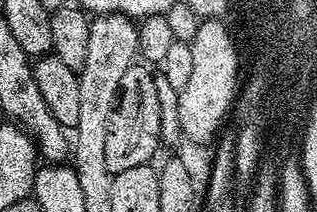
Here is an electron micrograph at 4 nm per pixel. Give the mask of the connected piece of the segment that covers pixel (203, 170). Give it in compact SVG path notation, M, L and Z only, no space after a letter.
M208 19L208 20L202 20L199 24L198 30L196 31L196 34L193 37L193 40L189 43L192 49L193 53L193 68L192 72L190 74L190 78L188 82L185 84L185 87L183 87L181 90L178 90L178 97L179 97L179 123L180 123L180 129L182 136L188 141L188 139L193 142L189 143L186 142L184 146L180 148L182 151L178 152L177 157L183 161L183 165L187 167L187 173L190 174L191 183L195 188L195 191L198 195L203 195L208 192L209 188L209 181L213 174L213 165L215 161L215 153L216 153L216 143L218 142L219 135L218 133L222 130L222 127L224 126L224 123L226 122L226 119L228 118L228 115L230 114L230 111L232 110L232 107L234 106L234 103L236 102L237 94L239 91L239 84L241 81L241 75L239 79L239 57L237 55L237 49L231 39L230 33L227 31L226 27L228 26L219 19Z

